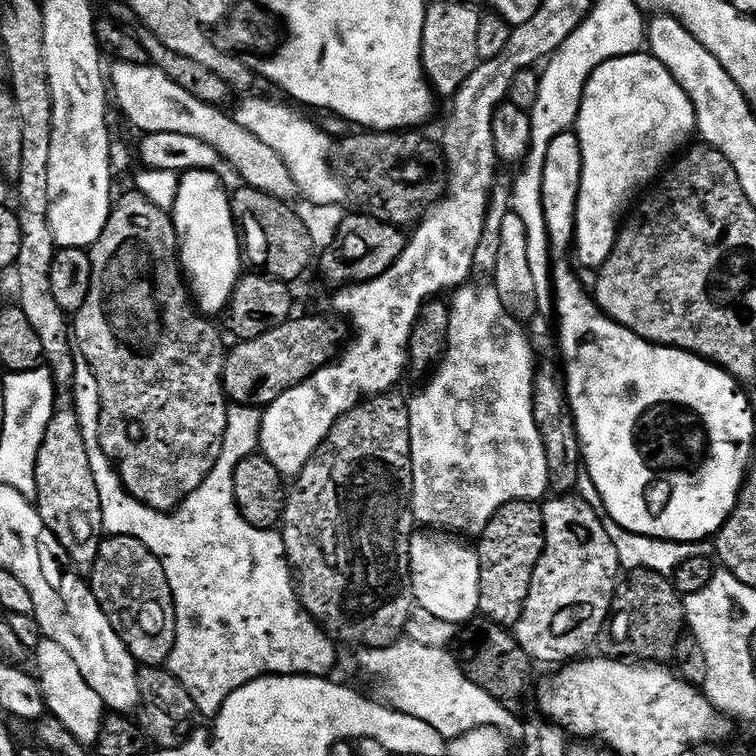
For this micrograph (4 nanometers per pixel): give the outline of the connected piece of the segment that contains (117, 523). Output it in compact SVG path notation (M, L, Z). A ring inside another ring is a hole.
M232 406L228 409L228 425L222 454L214 470L171 512L159 512L146 506L128 493L114 463L102 450L87 452L91 472L98 486L103 512L103 528L108 536L128 535L144 543L161 560L169 579L173 602L176 604L176 645L166 668L194 698L201 717L214 718L234 690L263 676L323 676L336 664L338 644L304 607L294 569L288 562L288 550L283 535L270 528L259 528L246 520L236 497L236 467L247 456L257 455L260 431L264 418L263 407Z

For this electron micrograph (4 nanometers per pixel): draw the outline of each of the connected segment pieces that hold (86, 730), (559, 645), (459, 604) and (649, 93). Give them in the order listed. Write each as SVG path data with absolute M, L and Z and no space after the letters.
M47 638L41 639L39 646L34 650L34 656L38 658L37 673L40 675L44 699L51 715L60 719L64 727L85 747L97 745L103 729L106 709L102 698L86 682L85 675L78 668L77 662L62 645Z
M556 494L551 498L543 501L544 516L545 516L545 548L541 554L539 563L533 572L532 585L529 590L529 598L525 603L525 610L521 616L521 620L514 627L514 635L516 641L522 646L522 650L526 650L526 654L532 657L533 661L544 664L556 664L555 666L563 665L565 662L575 661L577 658L583 657L584 652L596 639L601 639L602 633L605 631L606 625L609 623L610 617L614 611L616 602L616 593L618 591L618 583L616 579L622 573L622 565L620 563L620 555L614 546L614 542L608 533L608 524L605 521L600 521L600 516L596 513L596 508L588 500L583 500L580 494Z
M420 528L409 540L409 569L412 593L417 605L438 618L465 624L480 609L481 560L477 549L455 533Z
M641 50L614 58L594 70L584 91L584 101L574 131L580 140L584 159L582 186L576 207L576 251L586 267L599 270L616 249L622 221L641 195L640 188L647 189L669 167L670 161L685 151L684 143L692 135L697 135L698 113L675 74L657 56Z

